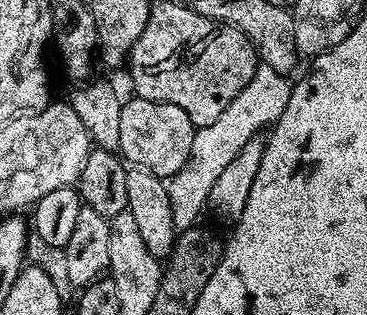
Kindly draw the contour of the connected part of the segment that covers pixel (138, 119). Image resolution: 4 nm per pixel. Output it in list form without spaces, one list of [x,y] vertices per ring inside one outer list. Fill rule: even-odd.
[[[134,95],[133,100],[126,99],[122,103],[122,113],[120,115],[120,133],[118,149],[120,155],[126,161],[132,162],[138,168],[151,170],[151,174],[162,178],[172,178],[179,170],[183,170],[189,162],[189,157],[193,154],[193,133],[195,131],[191,118],[179,106],[159,102],[158,100],[148,100],[142,96]]]

